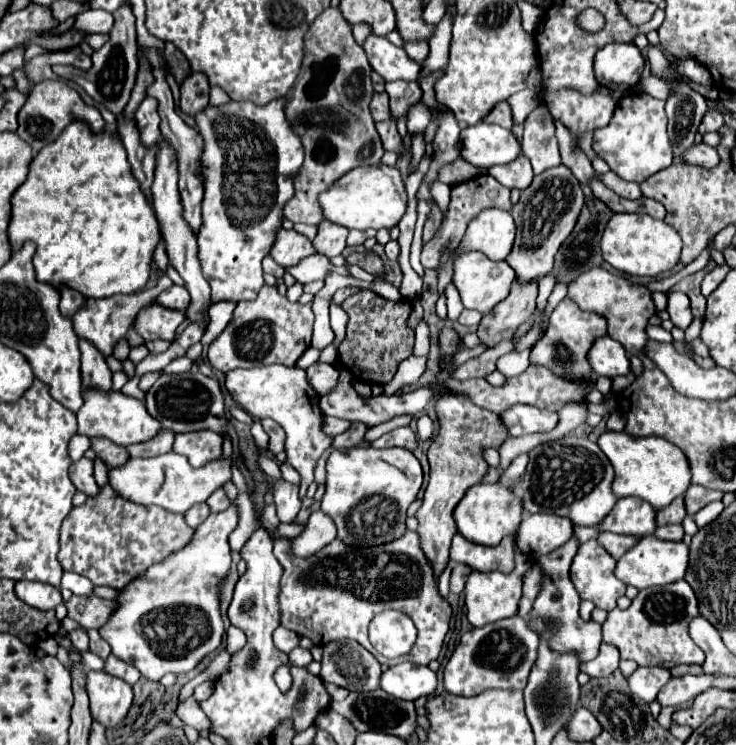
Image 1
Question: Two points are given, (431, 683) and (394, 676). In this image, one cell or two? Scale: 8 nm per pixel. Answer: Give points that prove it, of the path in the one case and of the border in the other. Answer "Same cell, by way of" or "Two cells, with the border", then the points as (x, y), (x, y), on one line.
Same cell, by way of (418, 678), (397, 681)

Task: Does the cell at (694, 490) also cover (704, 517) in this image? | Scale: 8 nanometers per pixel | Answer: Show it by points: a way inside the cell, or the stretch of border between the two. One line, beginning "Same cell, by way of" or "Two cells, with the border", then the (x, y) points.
Two cells, with the border (693, 517), (693, 515), (695, 515), (697, 511), (700, 511), (703, 507), (706, 507), (709, 503), (715, 501), (722, 501)

